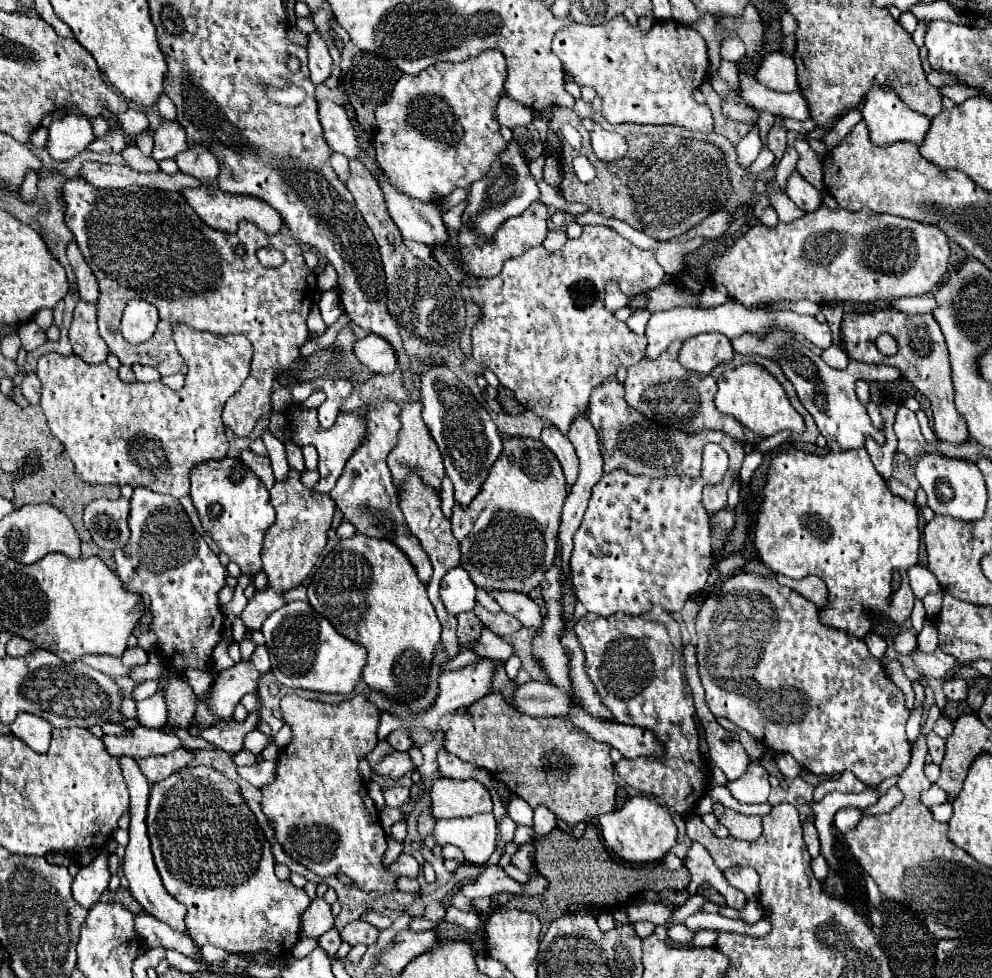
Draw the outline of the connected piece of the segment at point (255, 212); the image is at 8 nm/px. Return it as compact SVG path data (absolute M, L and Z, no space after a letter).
M201 186L201 188L191 188L191 190L181 190L181 194L187 198L189 206L195 210L195 214L199 214L199 218L215 228L215 230L223 230L223 232L235 232L241 220L253 222L255 226L259 226L261 230L265 230L267 234L277 234L283 226L281 216L271 210L271 206L267 206L267 202L259 200L259 198L251 198L251 196L237 196L237 194L227 194L221 192L215 186Z

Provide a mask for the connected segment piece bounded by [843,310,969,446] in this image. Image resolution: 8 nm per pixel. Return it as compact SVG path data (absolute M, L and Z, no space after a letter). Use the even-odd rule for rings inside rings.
M879 310L873 314L845 314L843 316L843 334L847 342L849 356L857 362L861 358L873 358L877 364L893 366L901 372L905 380L909 380L921 394L925 394L931 400L933 410L933 422L935 422L935 434L939 440L949 444L965 444L969 438L967 424L961 418L961 414L955 410L953 404L953 380L951 380L951 364L949 364L949 350L943 338L943 332L935 318L931 314L903 314L899 310ZM879 334L891 334L897 342L897 354L883 356L877 350L877 336Z

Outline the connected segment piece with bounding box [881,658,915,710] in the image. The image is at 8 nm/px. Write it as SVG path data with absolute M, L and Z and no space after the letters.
M883 658L881 662L885 666L887 676L903 690L903 694L905 694L905 706L907 706L907 710L911 710L913 704L915 704L915 694L913 694L913 688L911 688L911 680L903 674L901 662L899 660L889 660L889 658Z

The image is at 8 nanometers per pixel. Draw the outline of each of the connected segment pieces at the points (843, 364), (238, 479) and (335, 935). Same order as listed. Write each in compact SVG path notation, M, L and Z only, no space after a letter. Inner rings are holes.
M831 346L831 348L827 348L827 350L823 350L823 354L821 354L821 358L829 364L829 366L833 366L833 368L847 368L847 354L839 348L839 346Z
M225 456L223 460L201 462L191 470L193 506L199 512L203 528L217 542L229 560L237 562L243 572L253 576L261 570L261 546L267 526L275 522L275 510L269 502L269 490L255 472L239 458ZM217 506L217 508L215 508Z
M331 928L327 934L323 934L323 936L319 938L319 946L321 946L329 956L333 956L333 954L337 952L339 944L341 944L341 937L335 928Z

